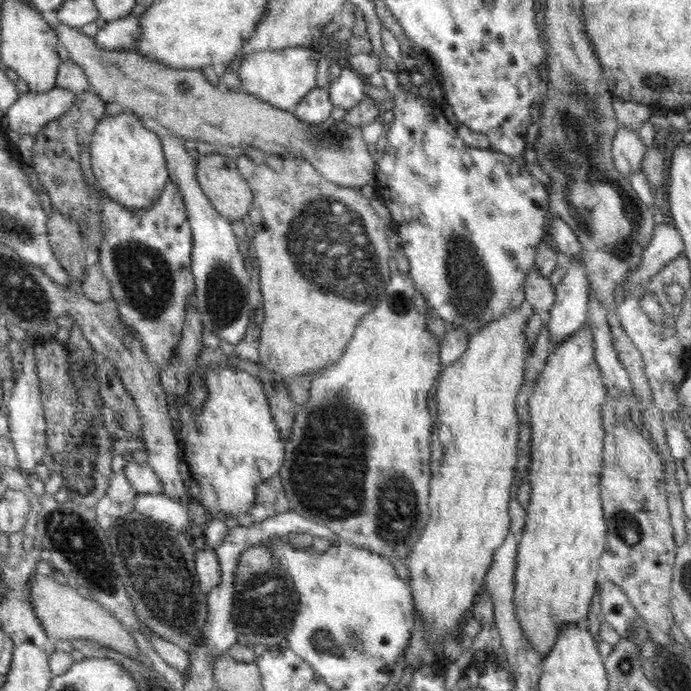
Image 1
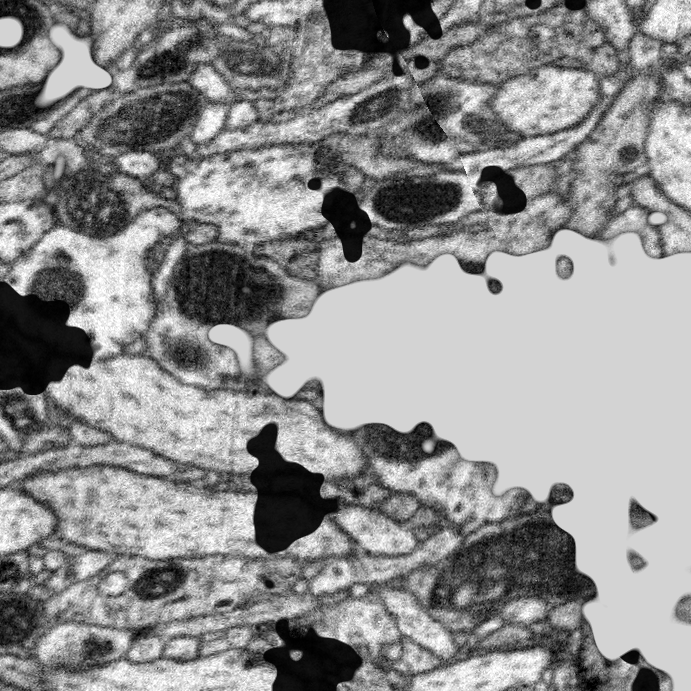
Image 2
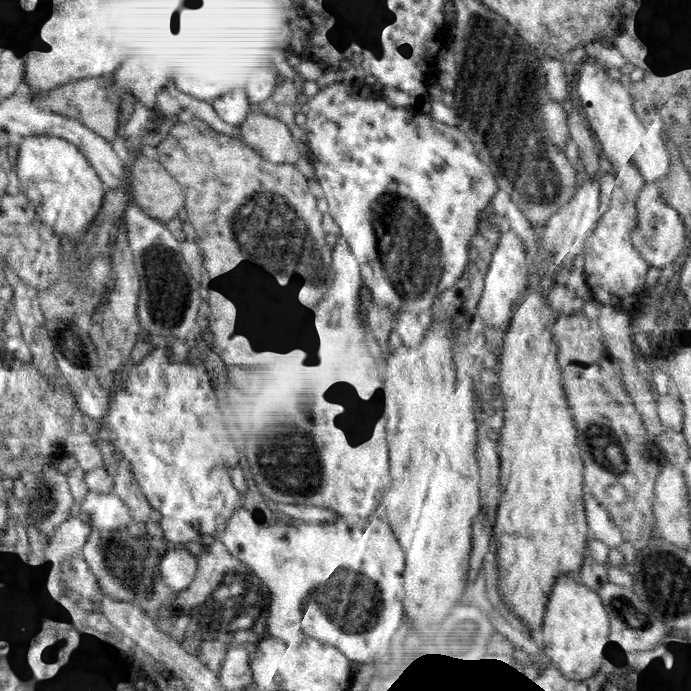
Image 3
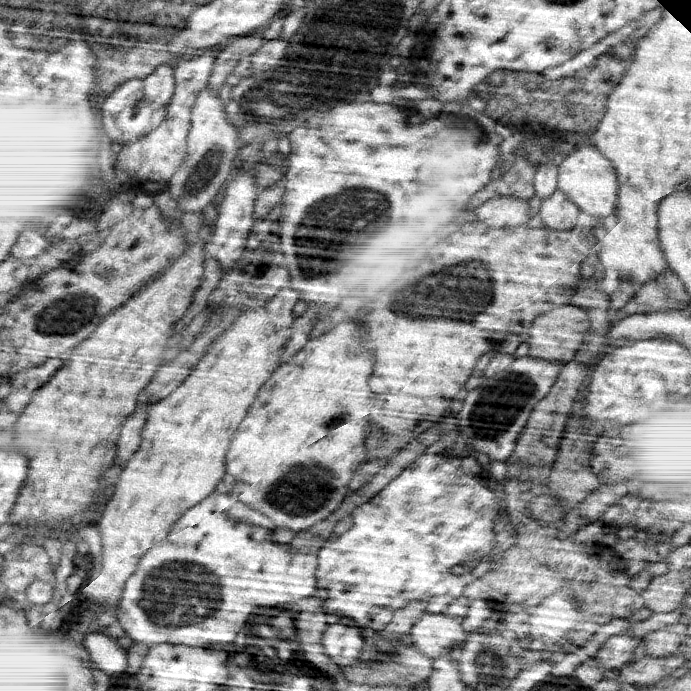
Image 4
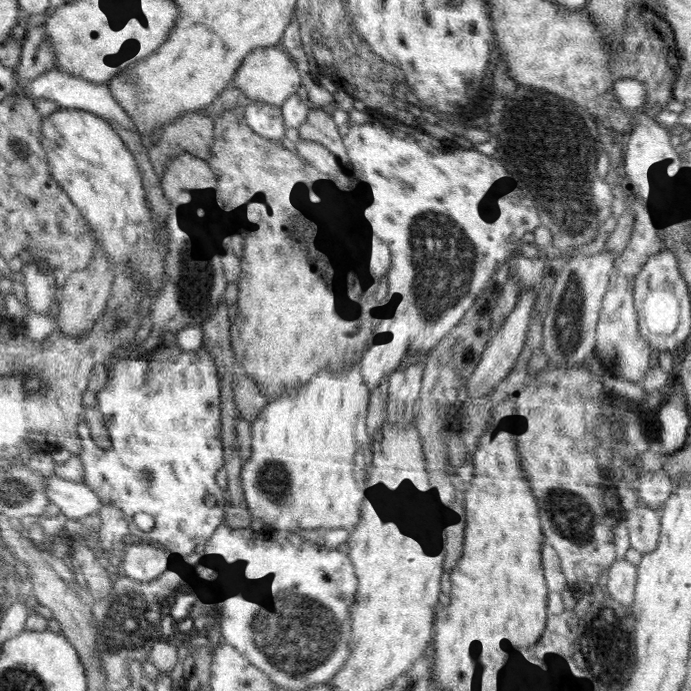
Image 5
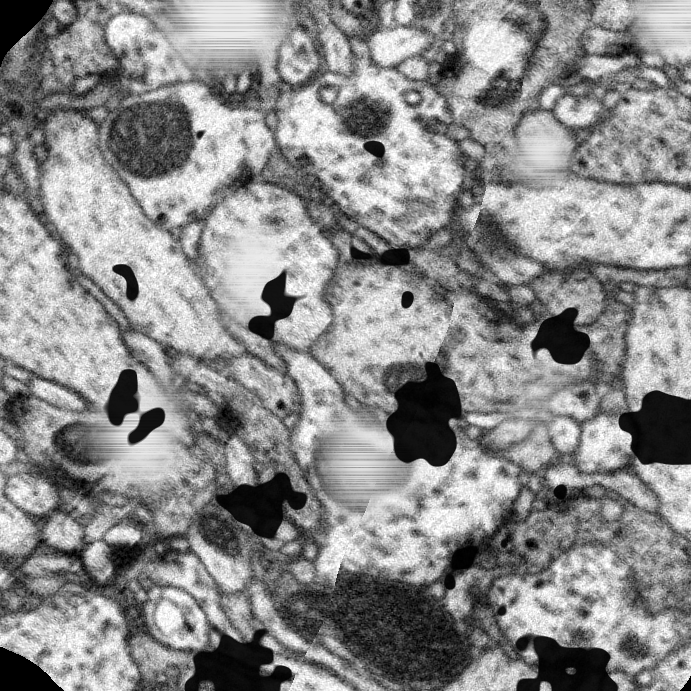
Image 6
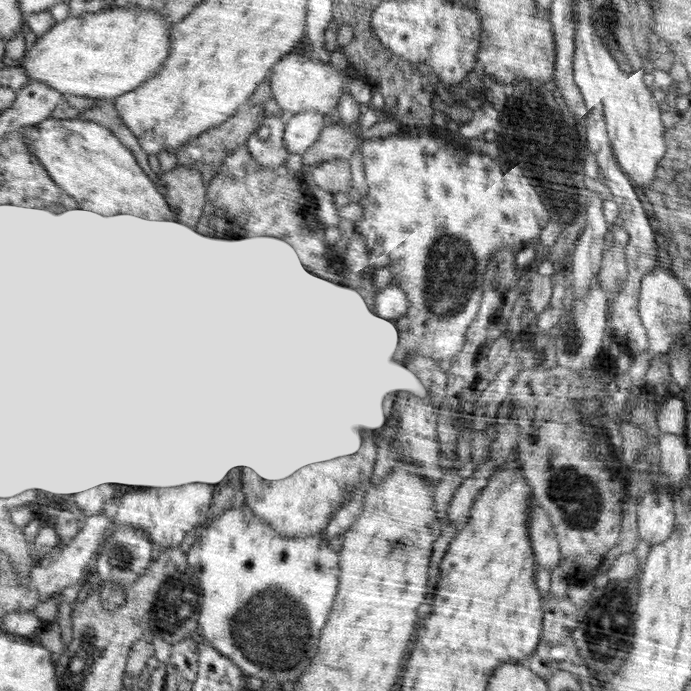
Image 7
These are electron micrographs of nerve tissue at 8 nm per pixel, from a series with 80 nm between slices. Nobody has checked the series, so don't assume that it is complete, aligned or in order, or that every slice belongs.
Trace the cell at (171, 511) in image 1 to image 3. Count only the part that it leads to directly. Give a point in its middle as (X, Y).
(107, 512)

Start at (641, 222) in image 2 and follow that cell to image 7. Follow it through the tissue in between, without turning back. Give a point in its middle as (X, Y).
(298, 86)

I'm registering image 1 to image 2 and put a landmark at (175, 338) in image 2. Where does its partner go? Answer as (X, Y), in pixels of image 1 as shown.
(382, 521)

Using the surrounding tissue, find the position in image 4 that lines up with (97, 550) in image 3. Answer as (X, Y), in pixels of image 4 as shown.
(416, 664)

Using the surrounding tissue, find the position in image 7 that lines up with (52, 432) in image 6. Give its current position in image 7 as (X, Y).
(586, 535)

